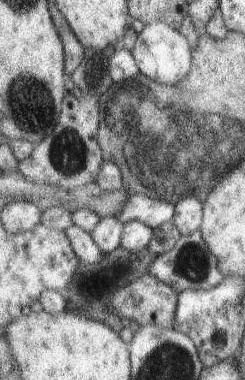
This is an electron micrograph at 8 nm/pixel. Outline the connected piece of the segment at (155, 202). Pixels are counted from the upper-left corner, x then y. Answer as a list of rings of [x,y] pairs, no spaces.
[[[134,192],[129,196],[125,209],[117,216],[126,224],[130,221],[144,221],[152,228],[158,228],[167,222],[174,221],[178,205],[154,198],[146,193]]]

